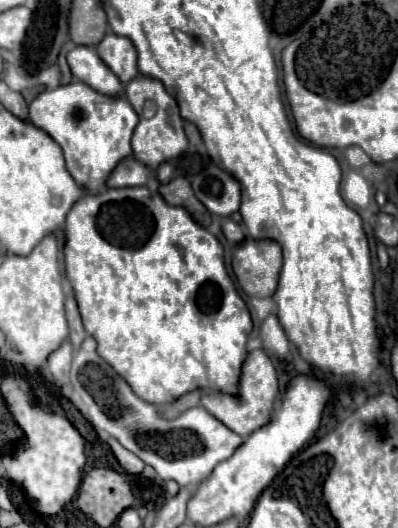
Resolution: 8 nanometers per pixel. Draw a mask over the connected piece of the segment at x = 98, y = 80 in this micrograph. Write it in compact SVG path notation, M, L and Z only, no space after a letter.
M73 47L67 53L67 63L71 67L73 77L83 81L91 89L97 89L97 93L105 93L109 97L123 95L123 83L97 57L97 51L93 47Z

